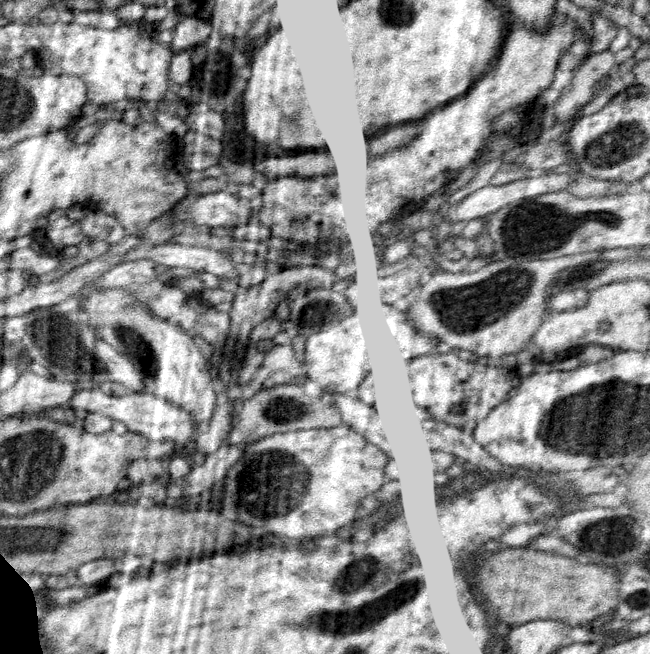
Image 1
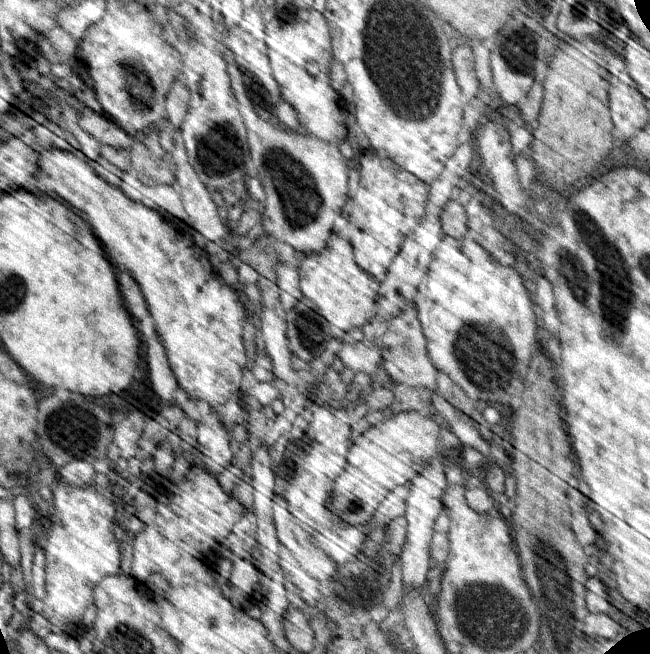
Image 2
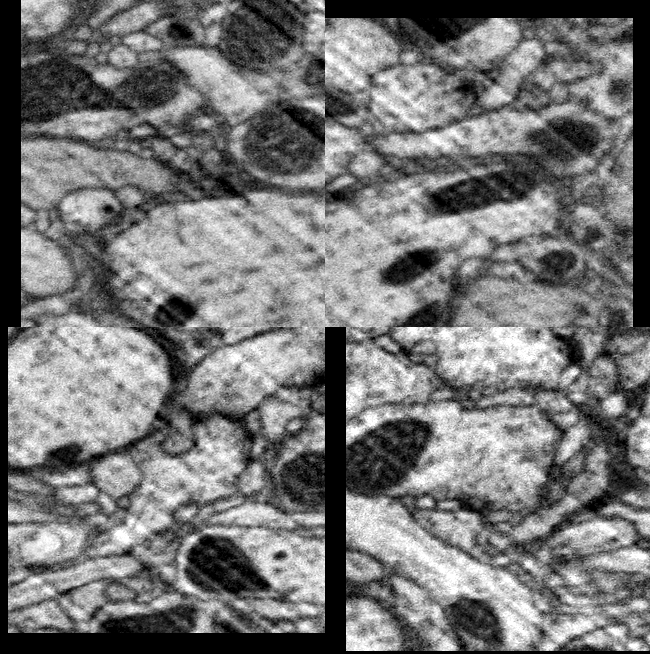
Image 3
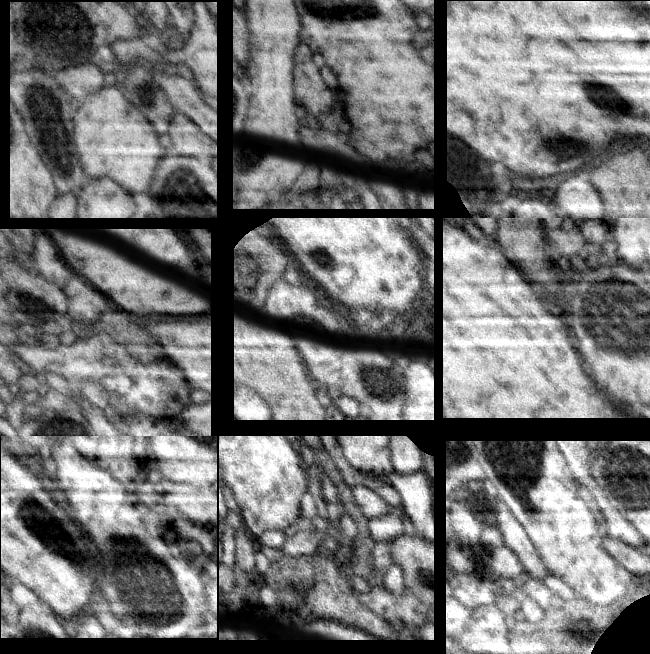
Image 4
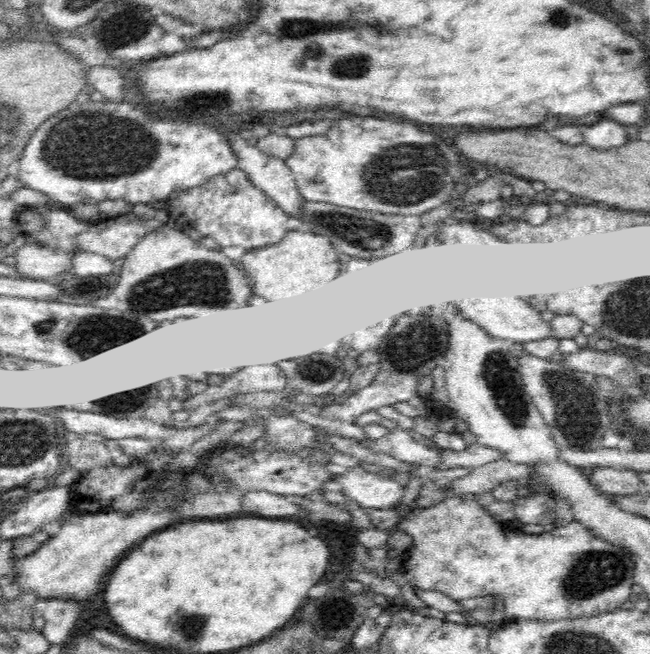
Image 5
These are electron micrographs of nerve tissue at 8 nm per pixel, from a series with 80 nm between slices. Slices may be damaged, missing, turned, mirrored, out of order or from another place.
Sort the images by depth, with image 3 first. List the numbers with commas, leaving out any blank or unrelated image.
3, 4, 5, 1, 2

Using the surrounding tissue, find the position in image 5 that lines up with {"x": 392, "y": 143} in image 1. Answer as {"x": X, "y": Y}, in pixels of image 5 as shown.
{"x": 226, "y": 509}

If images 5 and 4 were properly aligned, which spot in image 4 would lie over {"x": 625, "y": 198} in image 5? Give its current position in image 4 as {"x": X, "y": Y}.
{"x": 283, "y": 351}

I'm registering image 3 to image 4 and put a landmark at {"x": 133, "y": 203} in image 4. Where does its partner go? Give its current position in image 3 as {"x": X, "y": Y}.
{"x": 401, "y": 66}

